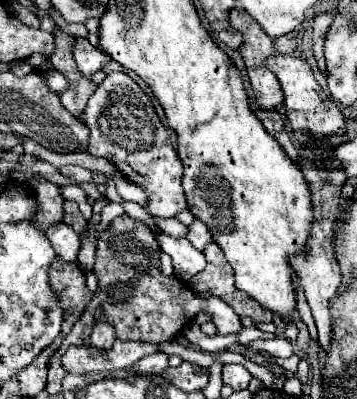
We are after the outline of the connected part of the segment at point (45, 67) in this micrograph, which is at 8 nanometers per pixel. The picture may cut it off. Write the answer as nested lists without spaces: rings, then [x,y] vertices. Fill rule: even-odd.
[[[42,64],[38,69],[42,70],[42,72],[46,72],[48,86],[50,86],[54,92],[62,92],[64,88],[68,88],[66,77],[60,71],[54,70],[54,66],[50,66],[50,64]]]

